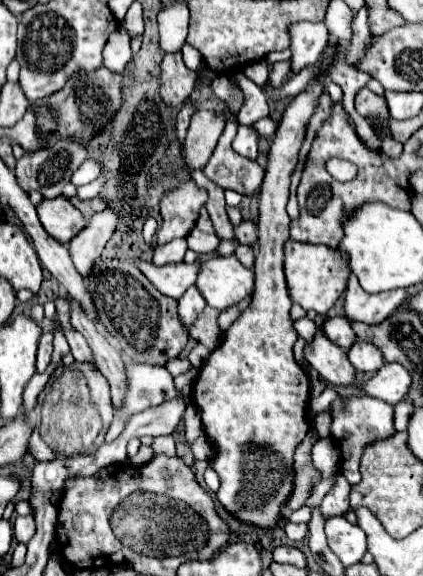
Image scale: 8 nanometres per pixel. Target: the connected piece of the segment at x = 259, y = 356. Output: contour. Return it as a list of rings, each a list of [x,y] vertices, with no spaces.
[[[323,79],[313,81],[303,93],[293,97],[279,121],[259,197],[253,299],[225,331],[225,339],[207,357],[193,385],[193,401],[201,409],[203,429],[217,451],[211,461],[211,467],[221,477],[217,497],[235,517],[259,527],[273,527],[281,517],[281,505],[293,489],[293,451],[309,433],[305,409],[311,381],[293,359],[297,331],[289,319],[291,299],[283,275],[283,243],[289,239],[291,223],[285,211],[289,177],[297,165],[305,127],[323,87]]]

